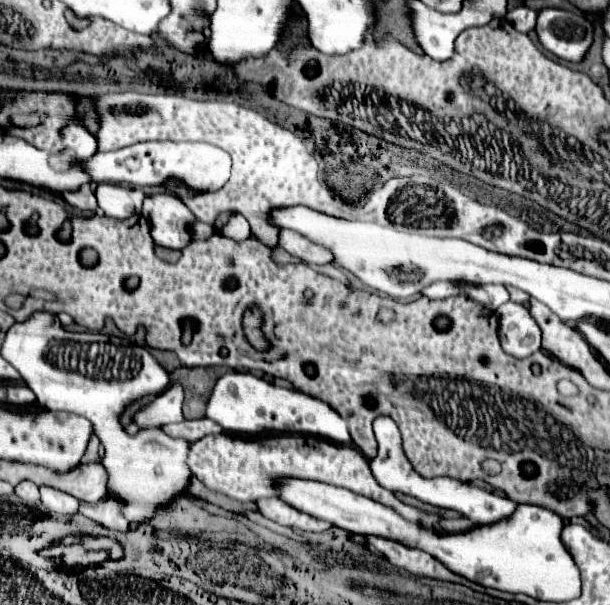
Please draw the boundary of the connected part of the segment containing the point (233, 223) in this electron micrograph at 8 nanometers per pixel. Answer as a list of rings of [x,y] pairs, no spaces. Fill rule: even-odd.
[[[233,213],[233,215],[231,215],[229,223],[223,227],[223,231],[221,231],[221,233],[223,233],[225,237],[231,237],[231,239],[235,239],[235,241],[247,239],[247,237],[251,235],[247,219],[245,219],[243,215],[239,215],[239,213]]]

